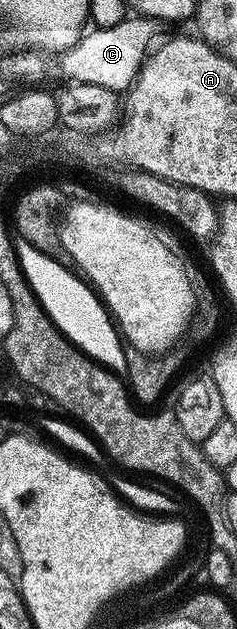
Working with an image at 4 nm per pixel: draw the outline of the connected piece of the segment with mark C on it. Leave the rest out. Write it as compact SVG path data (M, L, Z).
M128 16L114 27L93 29L85 33L81 40L72 48L65 49L59 55L61 57L58 60L58 68L65 77L65 81L77 84L104 86L105 89L112 89L115 92L127 91L130 85L134 83L134 79L141 68L142 61L145 59L154 28L156 28L155 21L149 17Z

